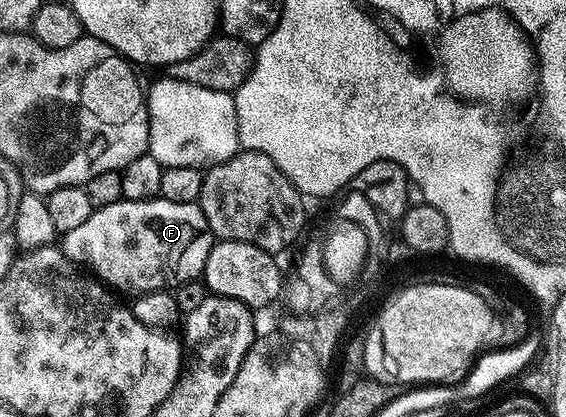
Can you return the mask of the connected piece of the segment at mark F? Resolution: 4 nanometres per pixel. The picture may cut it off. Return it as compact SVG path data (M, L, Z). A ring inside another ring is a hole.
M157 196L153 201L123 199L108 207L95 209L81 227L61 234L60 248L62 254L71 263L78 267L85 267L111 290L119 294L130 292L130 294L139 294L154 293L158 289L173 291L179 285L199 280L208 263L208 255L212 251L215 240L214 234L208 227L208 219L204 219L204 211L198 204L168 203L163 197Z

